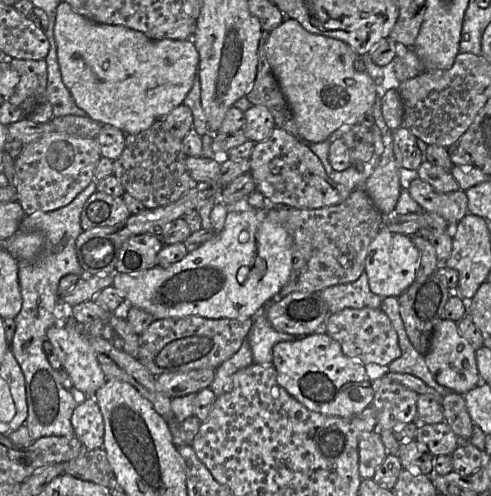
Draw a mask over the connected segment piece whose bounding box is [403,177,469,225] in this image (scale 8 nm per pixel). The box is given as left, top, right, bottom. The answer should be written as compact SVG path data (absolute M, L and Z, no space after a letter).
M408 177L406 180L406 188L403 189L408 191L410 196L421 206L423 210L440 215L451 225L456 225L469 213L468 198L463 190L449 193L438 193L429 183L417 177Z

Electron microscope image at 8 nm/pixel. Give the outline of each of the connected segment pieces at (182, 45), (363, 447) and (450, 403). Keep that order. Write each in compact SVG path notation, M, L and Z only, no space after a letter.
M63 1L56 10L54 38L62 80L76 105L90 119L102 126L113 126L126 135L149 129L174 108L182 105L193 86L199 65L199 53L192 39L153 40L123 26L93 22L76 13Z
M371 431L363 434L358 442L359 474L362 479L372 479L377 467L389 454L380 435Z
M455 392L443 396L440 402L443 409L444 421L457 436L468 441L474 429L473 420L467 410L462 394Z

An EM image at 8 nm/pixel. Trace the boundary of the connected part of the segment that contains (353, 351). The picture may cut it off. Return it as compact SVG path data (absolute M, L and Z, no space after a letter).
M345 308L328 317L325 333L341 345L347 357L356 359L363 365L388 366L401 355L397 332L380 308Z

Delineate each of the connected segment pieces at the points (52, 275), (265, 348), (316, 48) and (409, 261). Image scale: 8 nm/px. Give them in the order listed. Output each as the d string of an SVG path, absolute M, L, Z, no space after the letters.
M92 181L71 203L64 207L53 211L36 211L31 215L26 215L19 227L21 231L39 231L46 239L45 249L38 258L34 261L18 261L19 284L23 303L21 311L15 317L16 329L10 343L11 350L25 377L28 412L24 425L29 429L34 440L47 436L75 436L71 424L71 416L78 403L74 400L71 392L64 387L59 371L50 364L44 351L44 342L46 341L47 330L51 326L62 322L65 319L64 315L69 315L67 307L71 306L61 302L58 294L60 279L66 274L75 274L80 277L86 276L78 261L75 247L78 236L83 232L81 226L82 208L87 199L97 191L97 182Z
M271 302L260 307L252 318L252 327L246 340L253 355L253 363L264 366L272 365L273 347L278 342L299 340L307 335L292 335L275 330L267 318L267 310Z
M290 18L269 32L266 57L305 143L325 141L336 131L357 124L381 93L366 71L356 69L358 55L350 46L310 33Z
M381 229L368 247L365 271L371 291L382 297L399 297L416 280L419 251L412 238Z

